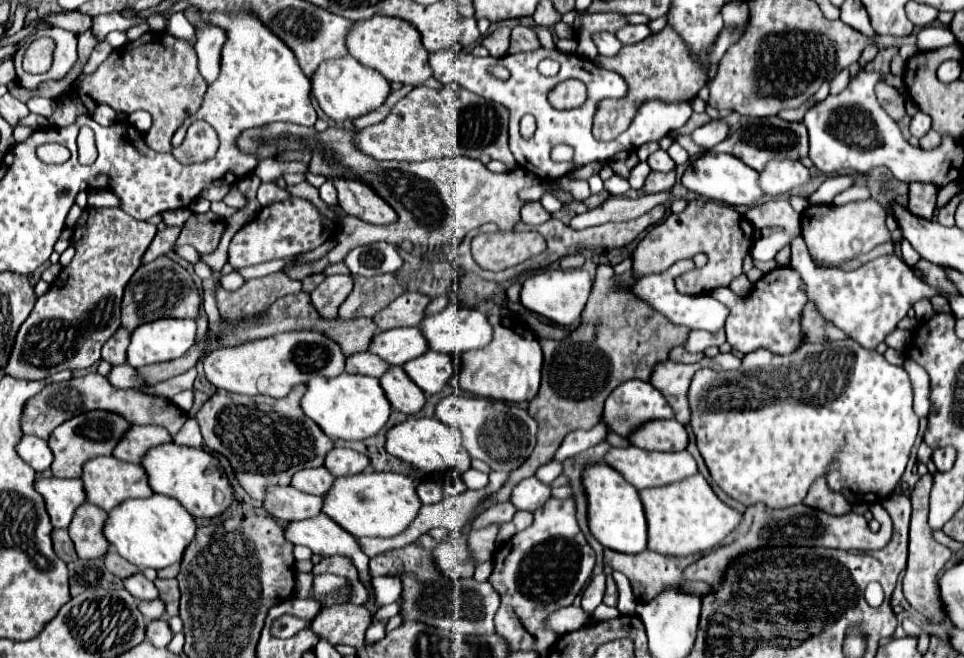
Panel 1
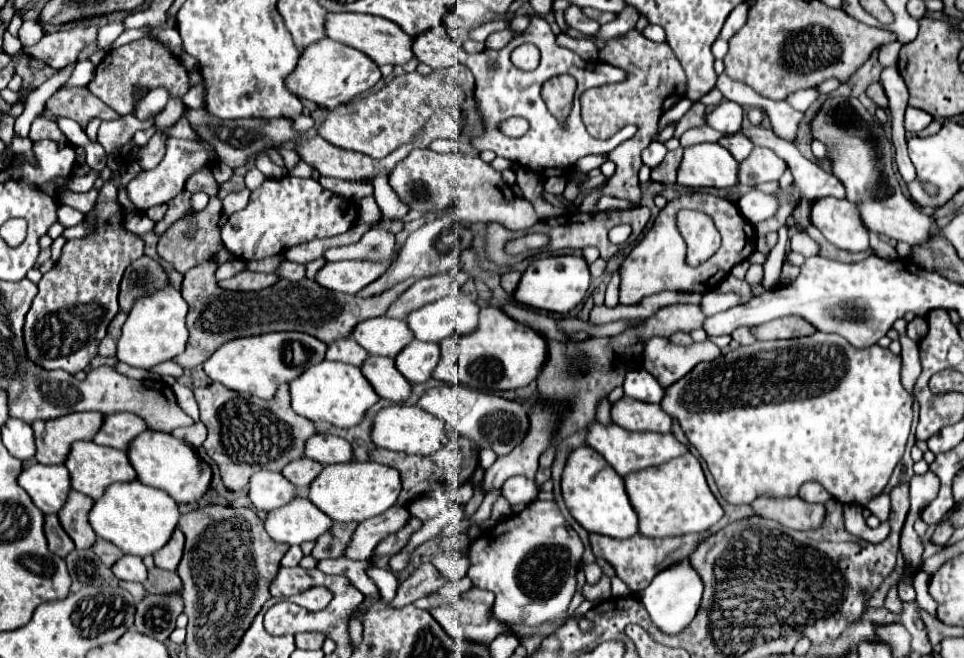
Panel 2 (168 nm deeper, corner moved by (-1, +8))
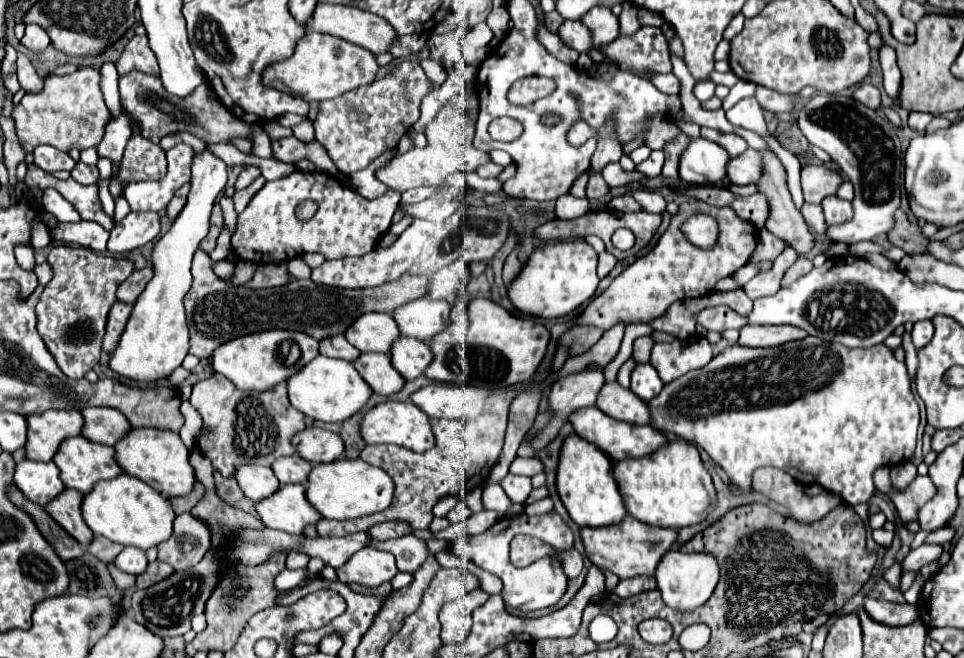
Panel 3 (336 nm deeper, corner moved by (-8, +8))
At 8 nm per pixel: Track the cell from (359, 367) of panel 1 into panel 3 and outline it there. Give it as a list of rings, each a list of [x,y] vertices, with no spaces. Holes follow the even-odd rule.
[[[343,335],[325,337],[323,341],[319,341],[319,353],[325,357],[337,357],[347,361],[355,361],[355,357],[359,357],[359,349],[355,349]]]

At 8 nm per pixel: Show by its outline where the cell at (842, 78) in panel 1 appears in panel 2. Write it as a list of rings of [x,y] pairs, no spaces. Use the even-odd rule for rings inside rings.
[[[812,87],[812,89],[806,89],[806,91],[796,91],[796,95],[792,93],[786,101],[788,101],[792,107],[796,107],[796,109],[806,111],[818,97],[820,97],[820,91],[818,91],[816,87]]]

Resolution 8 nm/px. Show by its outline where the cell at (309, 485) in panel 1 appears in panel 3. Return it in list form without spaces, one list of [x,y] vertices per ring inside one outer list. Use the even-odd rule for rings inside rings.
[[[291,455],[291,457],[279,457],[273,465],[271,465],[275,477],[281,483],[307,483],[309,471],[311,471],[311,463],[301,459],[299,455]]]

